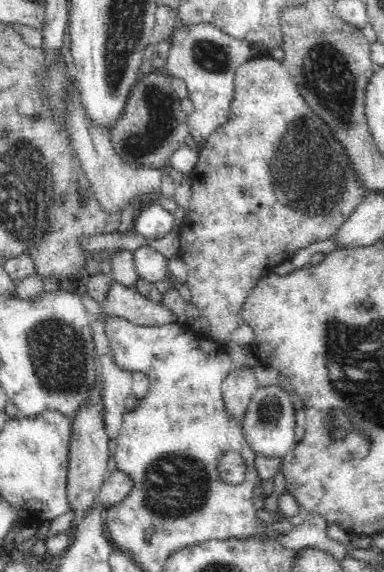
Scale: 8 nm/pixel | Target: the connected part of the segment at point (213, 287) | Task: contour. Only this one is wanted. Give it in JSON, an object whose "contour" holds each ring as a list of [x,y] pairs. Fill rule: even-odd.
{"contour":[[[269,54],[252,57],[238,67],[234,78],[234,94],[232,106],[230,108],[228,120],[224,125],[217,128],[198,149],[199,159],[195,168],[190,172],[191,178],[191,198],[186,218],[179,229],[180,249],[178,258],[186,263],[188,267],[188,281],[191,292],[191,302],[198,309],[200,316],[208,320],[212,339],[220,343],[228,342],[232,332],[243,323],[241,308],[248,296],[248,293],[258,284],[258,282],[274,273],[274,268],[282,262],[289,261],[290,258],[310,244],[333,239],[342,226],[356,210],[360,202],[364,202],[367,194],[360,189],[359,181],[354,182],[354,174],[350,174],[350,166],[346,166],[346,154],[342,154],[342,146],[334,142],[334,136],[330,134],[330,128],[318,118],[306,102],[306,99],[299,93],[296,83],[292,80],[288,69],[284,63],[272,58]]]}

